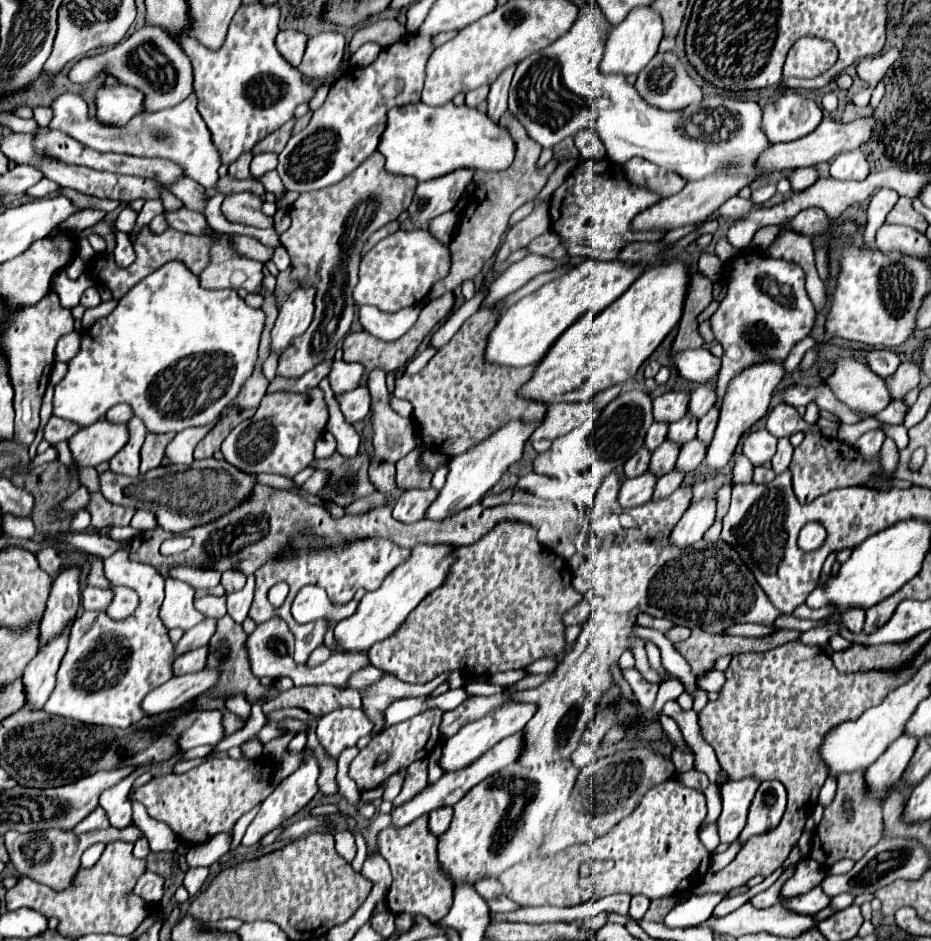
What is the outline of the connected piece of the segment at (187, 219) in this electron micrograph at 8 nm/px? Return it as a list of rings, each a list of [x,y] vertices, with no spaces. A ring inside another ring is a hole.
[[[180,209],[180,211],[172,211],[166,213],[166,219],[170,223],[172,229],[184,231],[184,233],[192,233],[192,235],[204,235],[208,229],[208,221],[202,213],[190,211],[190,209]]]

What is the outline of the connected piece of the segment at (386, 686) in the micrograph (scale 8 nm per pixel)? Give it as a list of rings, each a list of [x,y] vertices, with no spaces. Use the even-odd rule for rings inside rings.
[[[386,673],[378,683],[366,687],[362,691],[362,707],[366,711],[366,715],[374,721],[374,731],[371,731],[366,737],[361,738],[357,747],[362,749],[368,745],[376,731],[382,727],[384,723],[384,711],[390,703],[394,703],[396,699],[404,699],[404,697],[420,697],[420,695],[430,695],[442,681],[448,679],[450,673],[444,673],[424,685],[410,685],[404,681],[398,681],[398,677]]]

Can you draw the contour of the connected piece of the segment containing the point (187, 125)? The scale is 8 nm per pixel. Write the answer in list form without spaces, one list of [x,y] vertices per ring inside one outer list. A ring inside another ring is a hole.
[[[62,93],[50,103],[50,109],[52,109],[52,121],[50,121],[52,129],[62,129],[64,133],[72,135],[80,143],[84,143],[96,151],[102,151],[102,153],[116,151],[116,153],[130,153],[130,155],[140,155],[140,157],[172,159],[184,167],[186,177],[198,181],[204,187],[208,185],[206,189],[214,189],[218,183],[220,157],[210,141],[210,133],[206,131],[206,125],[202,121],[200,113],[196,111],[194,93],[190,97],[186,97],[186,101],[174,105],[170,109],[162,109],[156,113],[142,113],[142,115],[134,117],[122,129],[100,125],[96,119],[86,117],[86,103],[80,95]]]

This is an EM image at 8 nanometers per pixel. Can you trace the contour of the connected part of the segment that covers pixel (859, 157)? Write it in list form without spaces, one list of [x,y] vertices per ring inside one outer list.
[[[862,151],[840,153],[830,165],[830,175],[838,181],[864,181],[868,173],[870,173],[870,167]]]

